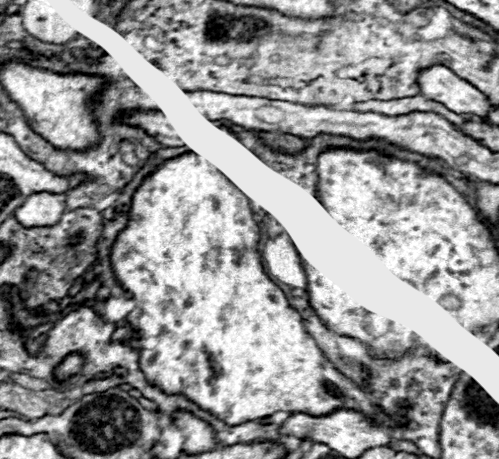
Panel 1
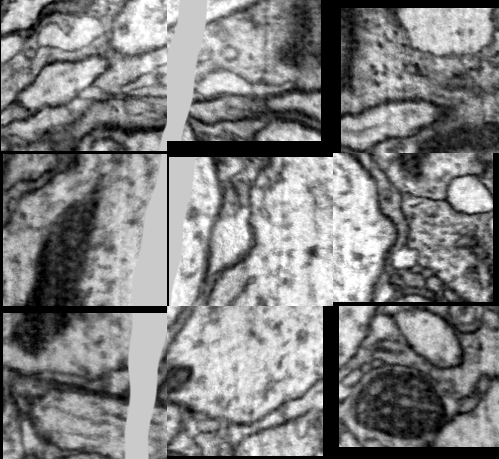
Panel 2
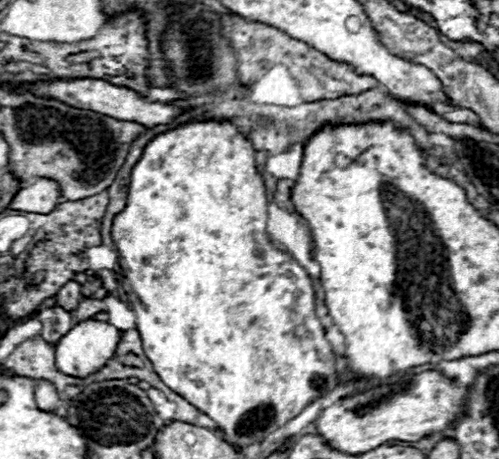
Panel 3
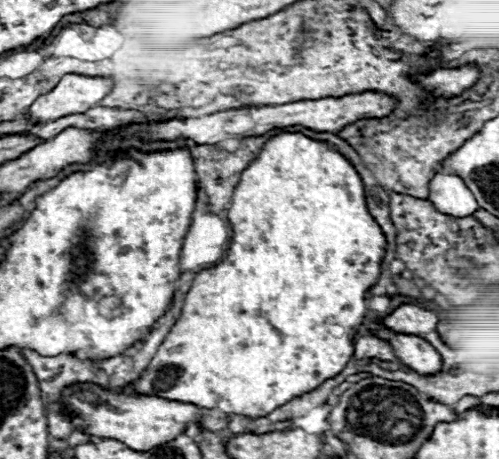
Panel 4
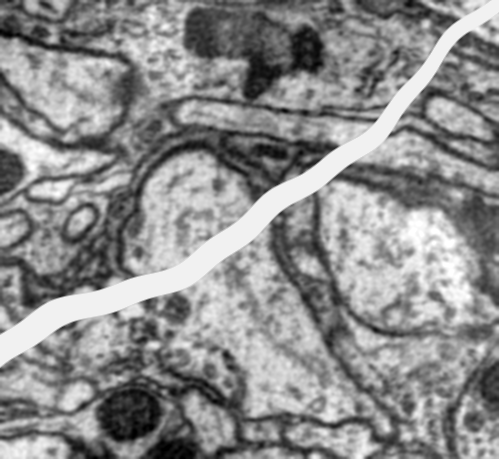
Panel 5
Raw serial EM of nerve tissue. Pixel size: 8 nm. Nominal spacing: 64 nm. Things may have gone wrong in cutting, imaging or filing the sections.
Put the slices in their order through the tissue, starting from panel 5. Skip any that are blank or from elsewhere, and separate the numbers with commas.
5, 1, 4, 2, 3

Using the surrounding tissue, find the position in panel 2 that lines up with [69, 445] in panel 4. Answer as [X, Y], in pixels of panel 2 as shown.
[49, 458]

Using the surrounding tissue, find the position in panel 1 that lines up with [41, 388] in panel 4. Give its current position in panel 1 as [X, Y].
[448, 399]

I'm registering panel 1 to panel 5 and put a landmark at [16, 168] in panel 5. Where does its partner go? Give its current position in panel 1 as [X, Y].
[9, 189]

